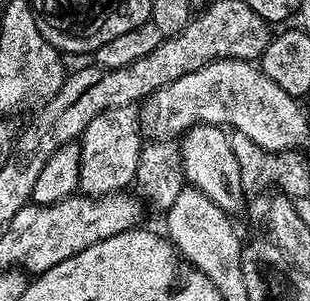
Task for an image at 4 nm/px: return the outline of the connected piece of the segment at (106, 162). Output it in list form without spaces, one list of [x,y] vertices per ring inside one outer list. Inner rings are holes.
[[[117,106],[111,110],[105,110],[100,112],[100,116],[96,116],[96,120],[92,120],[92,124],[88,124],[88,128],[84,128],[80,139],[80,180],[78,181],[78,190],[81,191],[85,197],[99,198],[105,194],[117,194],[126,188],[126,185],[131,185],[134,182],[136,176],[136,168],[138,167],[138,161],[142,159],[142,147],[144,145],[144,139],[142,139],[142,130],[138,127],[138,118],[134,115],[136,112],[134,106]]]

